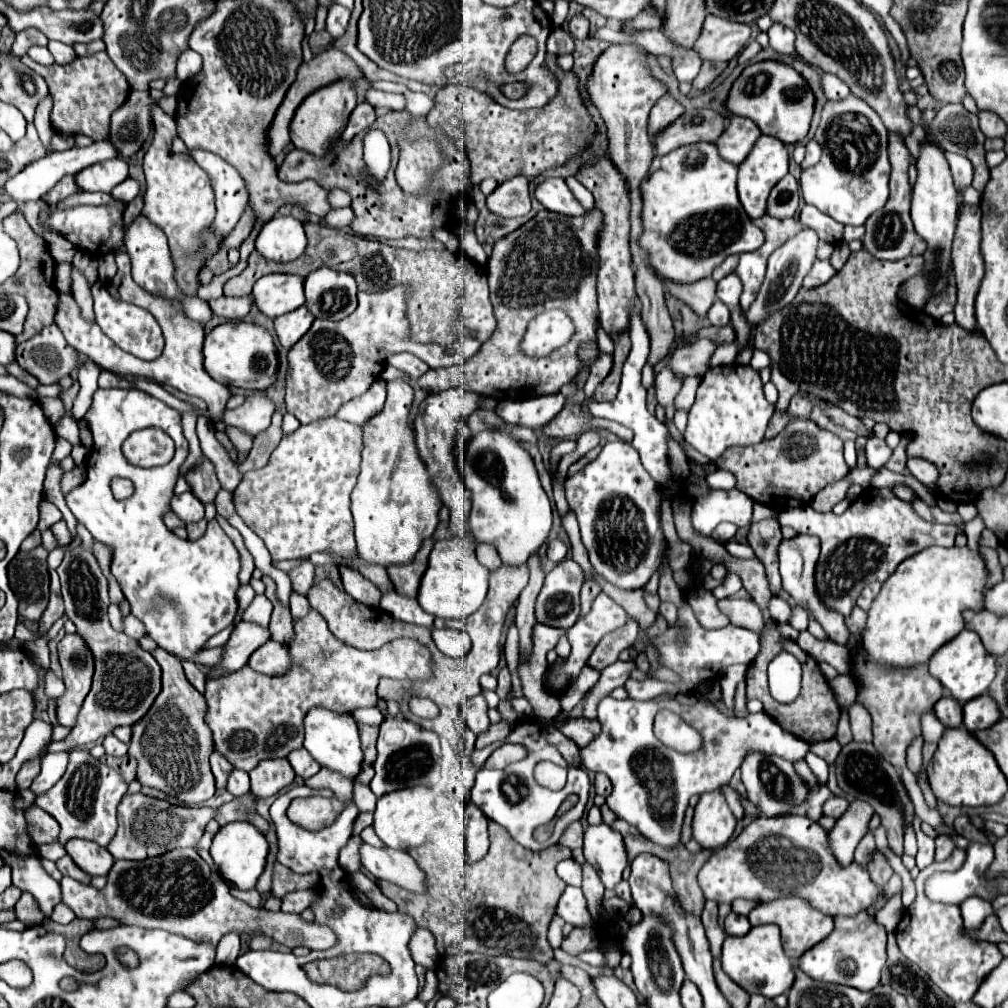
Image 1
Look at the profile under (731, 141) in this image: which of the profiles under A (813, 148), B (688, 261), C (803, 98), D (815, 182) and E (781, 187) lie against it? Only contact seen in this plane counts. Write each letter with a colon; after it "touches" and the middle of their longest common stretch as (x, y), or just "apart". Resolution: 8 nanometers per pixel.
A: apart
B: touches (723, 157)
C: touches (751, 120)
D: apart
E: apart

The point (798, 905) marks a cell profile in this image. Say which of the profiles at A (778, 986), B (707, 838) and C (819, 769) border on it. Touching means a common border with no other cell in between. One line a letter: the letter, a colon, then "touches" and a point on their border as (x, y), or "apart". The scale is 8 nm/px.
A: touches (780, 939)
B: apart
C: apart

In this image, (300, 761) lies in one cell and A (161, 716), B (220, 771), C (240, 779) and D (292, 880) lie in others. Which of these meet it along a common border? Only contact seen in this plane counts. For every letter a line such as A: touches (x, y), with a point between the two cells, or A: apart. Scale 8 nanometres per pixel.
A: apart
B: apart
C: apart
D: apart

